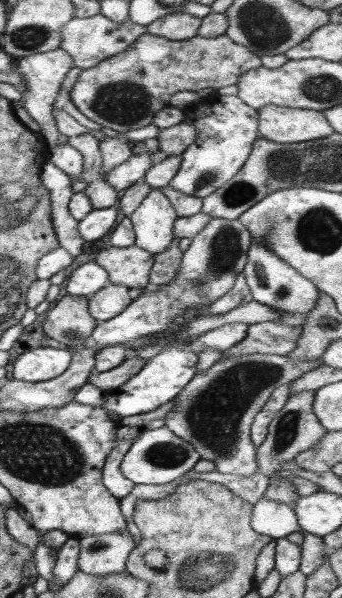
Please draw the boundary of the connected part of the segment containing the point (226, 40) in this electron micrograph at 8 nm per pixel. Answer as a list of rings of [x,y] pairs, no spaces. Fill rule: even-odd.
[[[143,33],[123,52],[99,61],[88,69],[83,69],[72,86],[70,99],[76,109],[99,123],[102,127],[110,127],[114,131],[125,132],[153,123],[153,117],[160,109],[169,105],[169,99],[181,91],[198,91],[205,87],[218,90],[227,85],[236,85],[239,77],[247,71],[262,66],[261,58],[237,45],[226,34],[218,37],[200,37],[196,35],[184,41],[172,41],[165,37]]]

